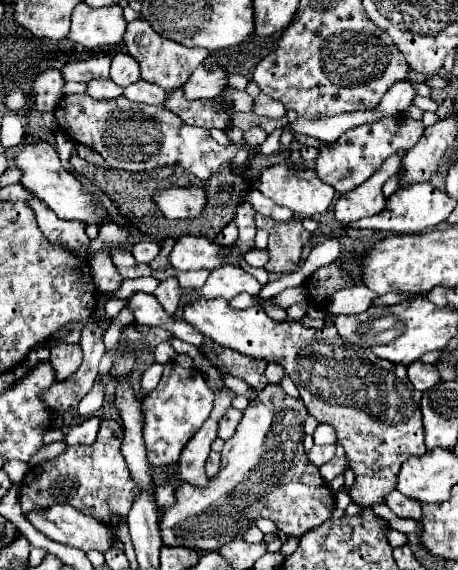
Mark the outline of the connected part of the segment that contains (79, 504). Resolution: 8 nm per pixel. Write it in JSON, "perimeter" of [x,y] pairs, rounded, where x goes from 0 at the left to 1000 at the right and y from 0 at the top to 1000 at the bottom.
{"perimeter":[[[229,735],[221,742],[212,774],[203,781],[159,781],[146,784],[138,798],[120,809],[103,809],[85,819],[59,826],[46,858],[41,879],[50,900],[68,900],[72,893],[103,893],[107,886],[159,886],[168,896],[207,907],[216,914],[238,914],[247,907],[269,911],[286,893],[286,879],[295,875],[295,851],[282,840],[277,812],[264,798],[264,770],[269,753],[255,739]]]}

